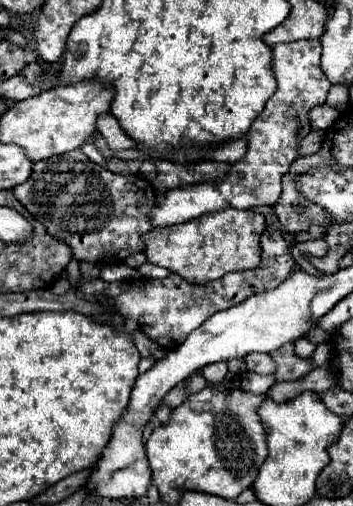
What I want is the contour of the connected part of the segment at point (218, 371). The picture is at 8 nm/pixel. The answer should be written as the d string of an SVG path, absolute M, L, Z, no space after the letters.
M214 363L214 365L206 365L202 369L202 373L204 373L208 383L222 383L226 373L228 373L228 367L224 363Z

